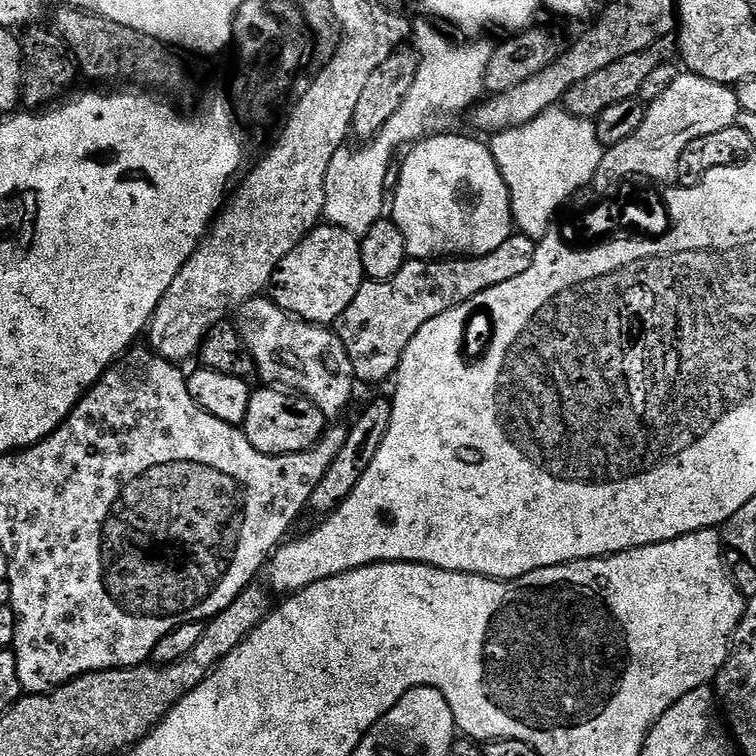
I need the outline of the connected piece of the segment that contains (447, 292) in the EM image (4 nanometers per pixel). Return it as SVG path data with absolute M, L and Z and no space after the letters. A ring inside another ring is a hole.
M514 234L485 256L469 256L467 258L445 258L443 260L414 260L409 259L389 280L368 280L354 294L354 302L346 306L346 310L336 319L334 331L336 336L346 346L346 354L350 354L352 369L357 381L364 384L380 384L383 380L391 381L400 369L402 354L406 346L410 346L410 338L426 326L438 314L446 314L454 306L490 290L494 286L502 286L502 282L510 282L510 278L519 278L525 270L530 270L534 262L537 241L528 236Z

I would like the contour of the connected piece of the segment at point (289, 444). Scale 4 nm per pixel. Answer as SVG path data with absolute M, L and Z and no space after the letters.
M260 386L253 391L250 398L250 410L242 425L244 437L258 450L267 456L289 456L310 450L324 438L326 417L314 402L304 396L297 396L276 386Z

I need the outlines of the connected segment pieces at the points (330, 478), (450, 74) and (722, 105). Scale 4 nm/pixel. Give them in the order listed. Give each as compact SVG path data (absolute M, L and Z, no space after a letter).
M391 399L376 400L373 404L365 406L364 413L353 424L350 424L346 443L342 445L342 450L338 450L338 458L330 462L326 474L322 474L322 482L314 486L314 494L308 503L311 511L324 512L323 514L335 512L336 507L352 493L354 486L362 482L362 474L370 470L370 462L374 462L374 454L378 454L378 446L382 446L382 438L386 438L386 430L390 430L391 417Z
M417 23L410 40L411 43L416 43L414 48L418 53L412 86L416 90L432 88L433 109L424 108L423 102L415 98L404 100L402 106L386 120L375 139L358 146L360 148L356 150L352 150L350 146L340 148L331 159L326 172L323 217L329 225L354 233L358 238L368 233L370 226L376 224L385 213L388 196L385 196L384 188L394 148L411 145L431 135L436 112L440 116L456 116L464 111L467 113L485 95L484 71L494 51L493 41L488 41L491 39L476 38L471 42L464 42L461 48L455 48L438 29Z
M691 74L677 75L676 80L670 82L670 90L645 107L642 126L638 126L630 138L622 138L622 142L605 151L600 159L599 175L617 176L620 182L643 178L660 186L671 185L678 177L682 150L686 150L694 138L706 138L706 134L733 127L740 114L740 103L729 85L715 84Z

